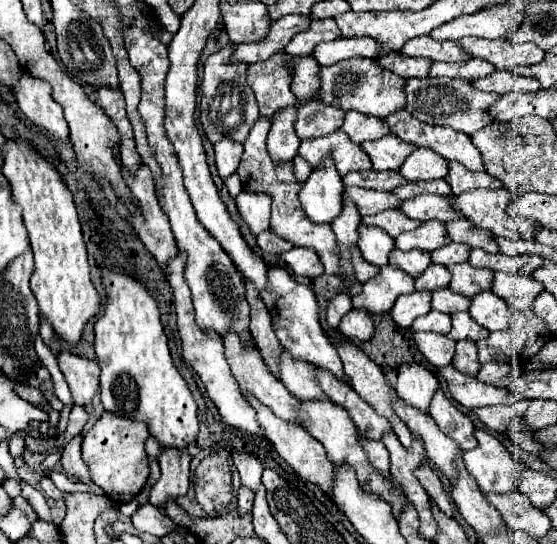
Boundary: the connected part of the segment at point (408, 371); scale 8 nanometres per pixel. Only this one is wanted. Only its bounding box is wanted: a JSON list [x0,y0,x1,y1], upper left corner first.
[396,364,438,414]

